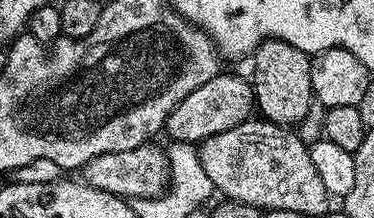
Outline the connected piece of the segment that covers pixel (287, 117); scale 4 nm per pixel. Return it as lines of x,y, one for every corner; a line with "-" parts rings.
262,39
253,50
254,77
252,88
254,103
265,120
274,125
294,127
294,124
305,122
306,113
314,96
312,75
310,74
311,58
304,51
292,47
292,43
277,39

